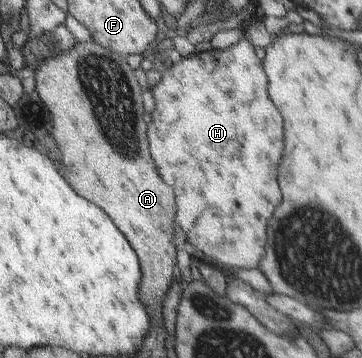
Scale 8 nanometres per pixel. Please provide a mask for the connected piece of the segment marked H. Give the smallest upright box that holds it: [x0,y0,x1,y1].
[147,37,282,268]

